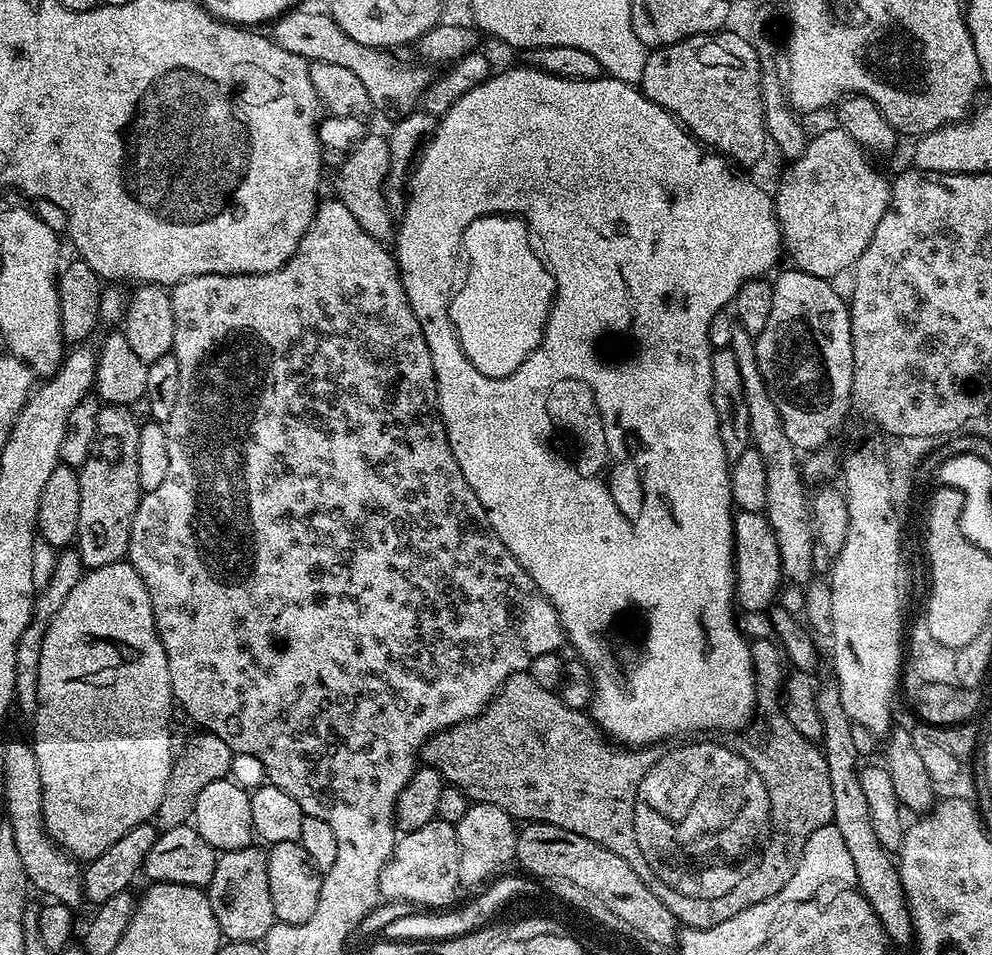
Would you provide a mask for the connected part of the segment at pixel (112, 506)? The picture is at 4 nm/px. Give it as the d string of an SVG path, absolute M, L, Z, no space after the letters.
M123 404L101 407L94 455L78 470L80 501L75 543L85 569L110 566L127 557L130 530L142 495L138 482L139 433L140 424L132 416L131 407Z

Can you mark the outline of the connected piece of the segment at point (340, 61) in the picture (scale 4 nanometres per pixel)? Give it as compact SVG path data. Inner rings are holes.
M300 6L277 16L271 28L272 40L284 50L290 50L292 54L298 54L309 62L325 60L337 66L346 66L346 70L354 70L362 86L366 86L366 94L370 94L373 109L381 108L389 112L392 118L413 111L421 103L424 92L434 79L433 73L428 73L423 63L411 64L408 60L399 60L391 51L354 42L354 38L350 38L350 34L346 34L346 30L342 30L342 26L338 26L336 19L327 11L307 12Z

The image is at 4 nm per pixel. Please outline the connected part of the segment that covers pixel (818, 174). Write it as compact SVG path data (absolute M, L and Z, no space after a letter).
M831 127L805 143L802 154L789 163L792 165L781 174L780 185L774 191L776 221L787 259L789 256L799 271L809 272L826 281L831 281L832 276L847 268L849 271L866 246L870 246L870 238L874 238L874 230L878 222L882 222L882 214L886 214L888 200L892 196L889 177L872 168L865 148L854 142L846 129Z

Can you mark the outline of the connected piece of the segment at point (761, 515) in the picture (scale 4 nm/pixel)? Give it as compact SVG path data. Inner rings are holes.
M737 511L732 518L732 558L736 569L735 603L741 604L744 612L768 612L777 603L776 595L780 592L780 582L785 579L782 558L774 530L764 512Z

